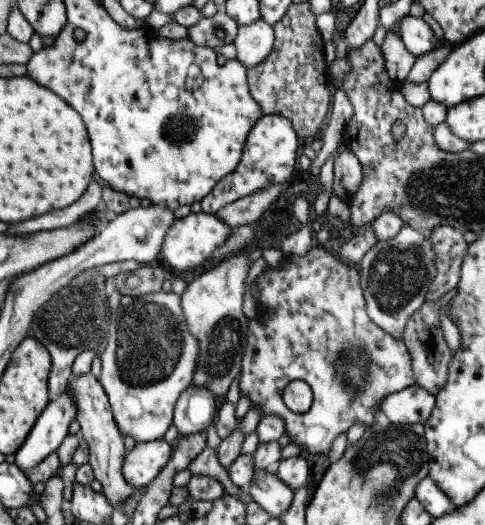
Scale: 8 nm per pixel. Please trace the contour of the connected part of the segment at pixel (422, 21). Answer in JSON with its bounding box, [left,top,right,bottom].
[395,16,438,57]

